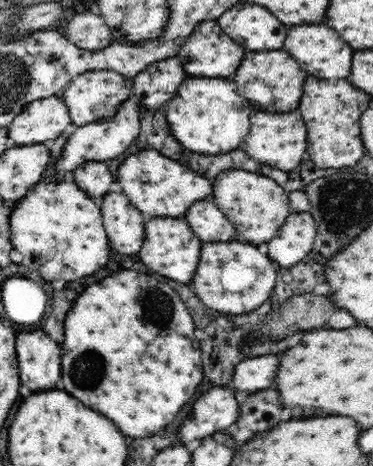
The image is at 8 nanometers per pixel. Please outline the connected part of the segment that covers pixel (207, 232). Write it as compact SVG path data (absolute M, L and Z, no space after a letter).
M206 199L190 205L190 209L186 213L186 221L190 223L192 231L202 241L208 241L208 239L236 239L233 225L224 219L224 215L220 213L220 209L214 203L210 203Z

